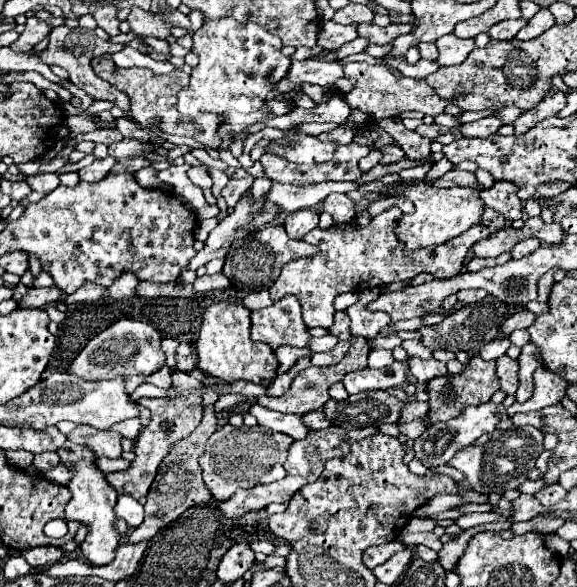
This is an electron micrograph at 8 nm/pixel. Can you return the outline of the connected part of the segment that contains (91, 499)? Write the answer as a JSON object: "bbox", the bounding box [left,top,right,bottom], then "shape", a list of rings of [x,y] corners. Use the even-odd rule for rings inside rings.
{"bbox":[58,439,120,565],"shape":[[[68,439],[58,449],[58,455],[60,455],[60,463],[66,463],[66,467],[70,467],[70,463],[74,463],[74,479],[70,479],[70,483],[68,483],[72,499],[65,507],[65,518],[79,522],[84,521],[84,525],[90,527],[90,533],[86,535],[86,539],[80,545],[80,551],[88,563],[106,565],[114,559],[114,551],[120,541],[120,535],[114,529],[114,519],[116,519],[114,503],[116,503],[118,493],[110,487],[110,483],[106,483],[106,475],[102,471],[98,471],[98,467],[94,467],[96,455],[90,453],[90,449],[86,445],[78,445]]]}

